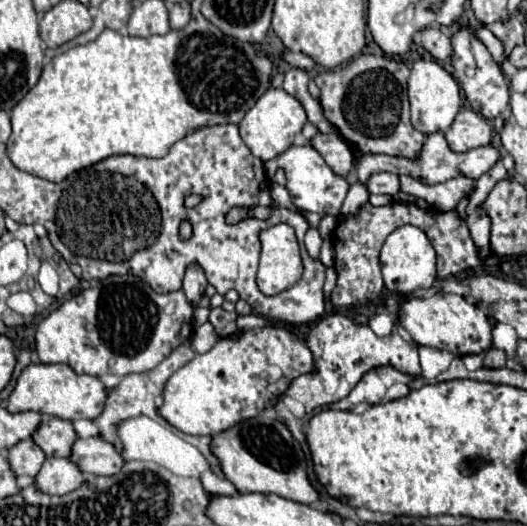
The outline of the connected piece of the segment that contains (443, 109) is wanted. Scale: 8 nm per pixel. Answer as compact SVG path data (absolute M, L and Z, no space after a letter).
M419 59L413 63L409 77L409 103L411 103L411 123L417 131L425 135L443 133L453 123L461 107L461 89L459 83L437 61Z

